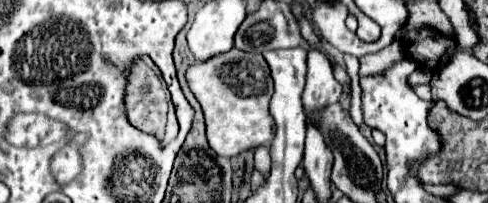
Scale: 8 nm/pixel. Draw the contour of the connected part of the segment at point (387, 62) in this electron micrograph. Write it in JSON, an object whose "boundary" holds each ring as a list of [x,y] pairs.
{"boundary":[[[393,41],[389,47],[377,51],[377,53],[371,53],[371,55],[365,55],[361,57],[361,69],[359,73],[361,75],[373,75],[373,73],[381,73],[385,71],[387,67],[391,67],[397,59],[403,57],[403,51],[401,51],[401,45],[399,41]]]}

